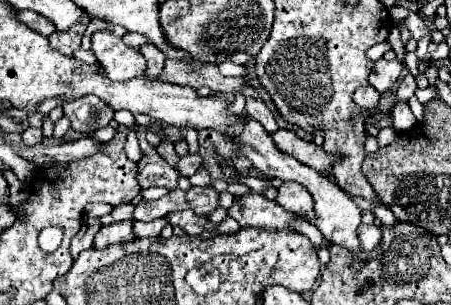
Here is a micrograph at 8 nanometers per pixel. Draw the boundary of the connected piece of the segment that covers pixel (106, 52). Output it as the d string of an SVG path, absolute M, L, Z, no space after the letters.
M107 31L93 33L91 51L111 81L127 81L145 73L143 55Z

